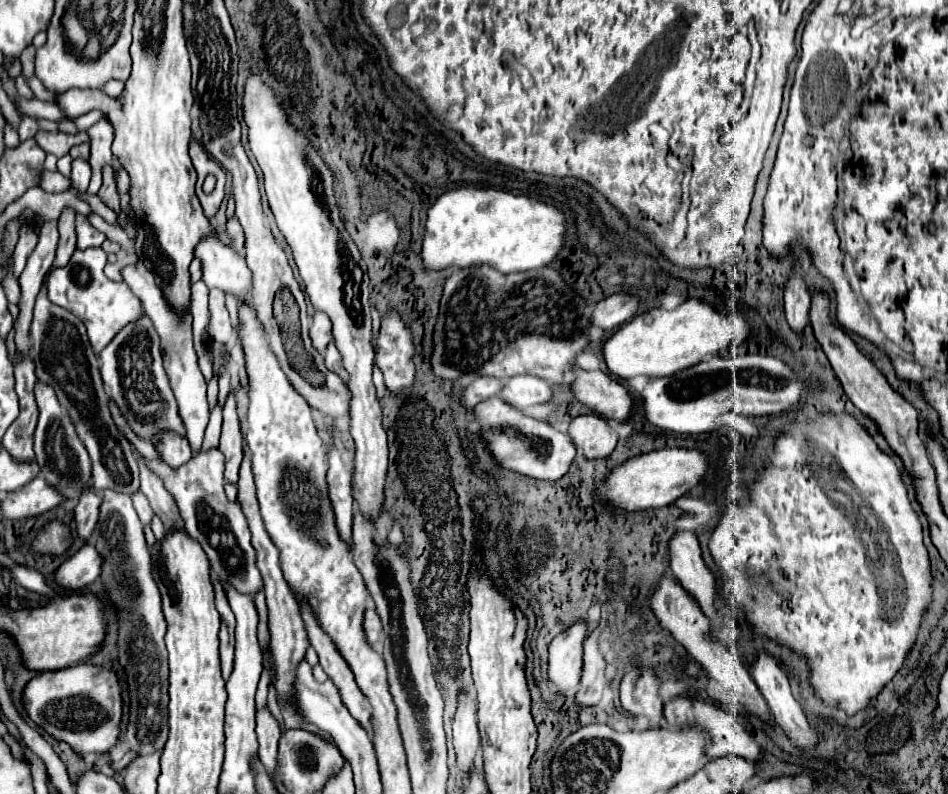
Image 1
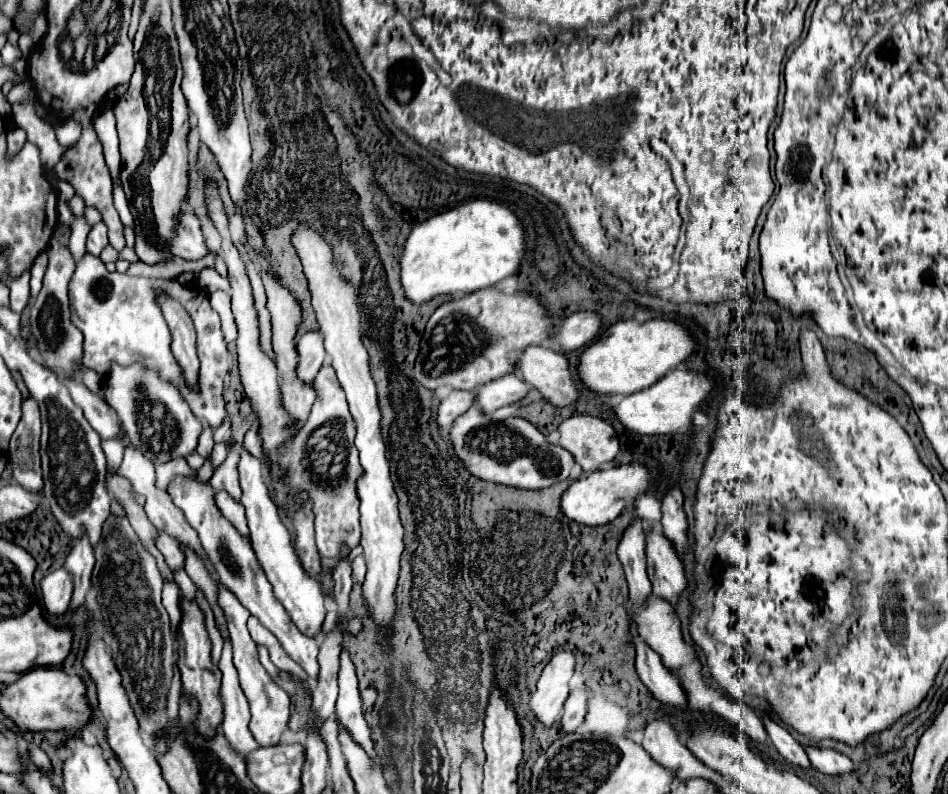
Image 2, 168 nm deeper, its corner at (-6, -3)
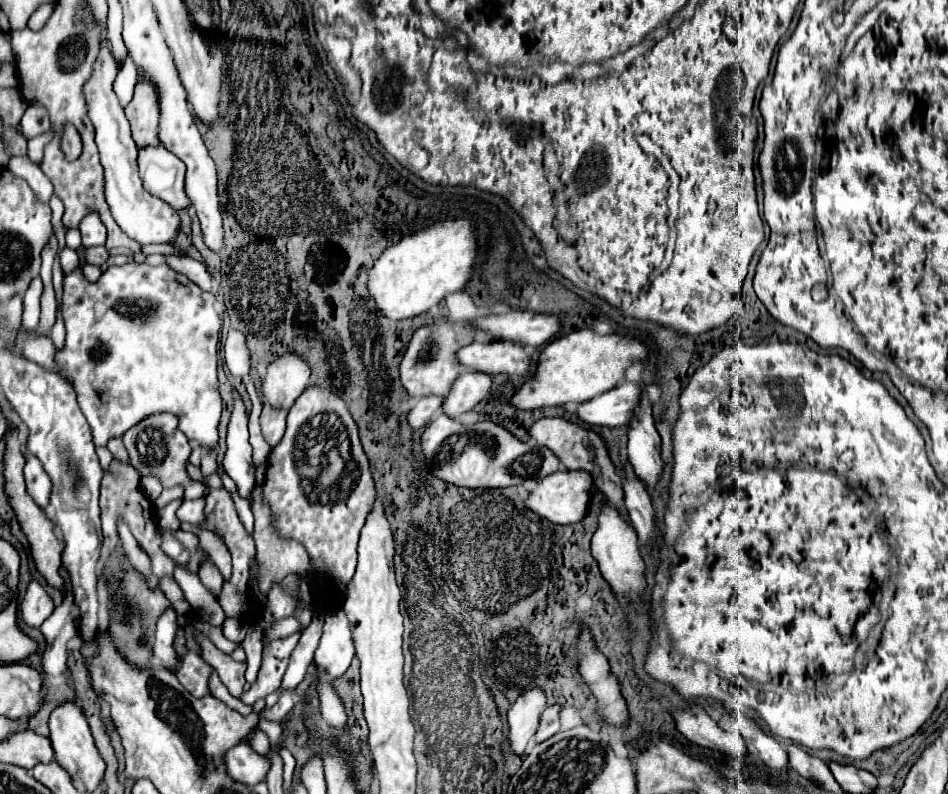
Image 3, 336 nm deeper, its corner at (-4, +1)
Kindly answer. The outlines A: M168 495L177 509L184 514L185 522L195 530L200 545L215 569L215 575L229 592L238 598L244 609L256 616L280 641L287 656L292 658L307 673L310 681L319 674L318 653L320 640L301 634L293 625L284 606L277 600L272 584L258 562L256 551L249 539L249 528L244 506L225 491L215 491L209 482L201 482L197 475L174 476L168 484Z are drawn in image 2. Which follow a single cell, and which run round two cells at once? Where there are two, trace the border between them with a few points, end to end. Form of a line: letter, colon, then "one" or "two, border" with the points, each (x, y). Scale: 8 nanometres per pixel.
A: two, border (217, 491), (214, 500), (221, 513), (247, 536)

